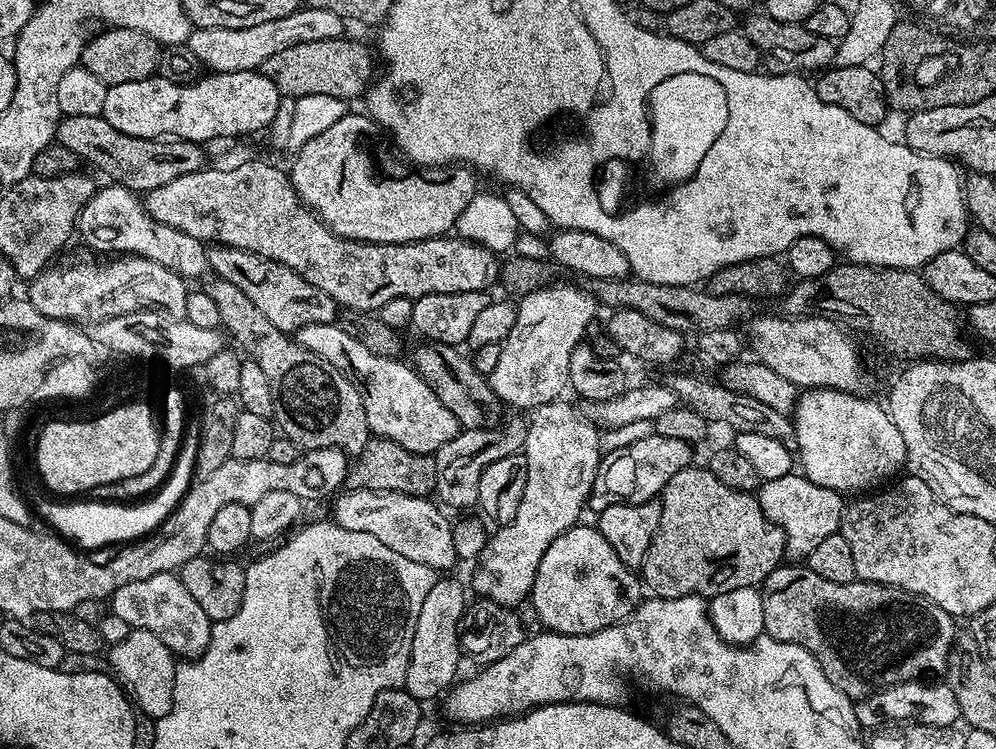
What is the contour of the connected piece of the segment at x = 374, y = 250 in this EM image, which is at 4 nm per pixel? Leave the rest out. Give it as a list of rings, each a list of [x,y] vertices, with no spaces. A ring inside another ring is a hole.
[[[248,160],[233,168],[202,167],[149,190],[143,201],[150,218],[163,222],[165,226],[174,226],[174,230],[182,230],[182,234],[190,234],[190,238],[198,238],[205,245],[234,246],[238,250],[262,254],[262,258],[270,258],[274,262],[282,262],[282,266],[290,266],[290,270],[302,274],[310,286],[318,286],[322,294],[330,294],[341,309],[353,308],[376,314],[394,298],[410,298],[413,301],[426,294],[483,292],[489,287],[487,284],[498,280],[497,253],[468,240],[437,238],[405,244],[367,244],[365,240],[347,240],[334,234],[311,208],[301,202],[292,185],[291,175],[264,160]]]

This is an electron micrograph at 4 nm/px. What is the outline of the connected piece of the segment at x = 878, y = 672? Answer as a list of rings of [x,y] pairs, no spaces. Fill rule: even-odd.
[[[787,566],[775,568],[764,579],[764,583],[759,589],[759,594],[762,598],[762,614],[764,615],[764,632],[773,636],[775,640],[790,642],[810,650],[810,654],[814,654],[818,666],[822,666],[822,674],[826,674],[826,678],[830,678],[830,682],[834,682],[834,686],[838,691],[846,694],[849,700],[855,702],[861,700],[863,696],[870,695],[877,688],[885,688],[888,684],[901,684],[907,680],[919,680],[927,677],[927,672],[943,673],[947,669],[948,655],[952,649],[952,643],[955,642],[958,635],[958,629],[956,629],[957,621],[949,612],[942,610],[942,606],[932,604],[922,596],[914,596],[911,592],[904,592],[901,588],[891,588],[885,584],[870,584],[868,581],[859,578],[850,582],[830,582],[828,579],[814,574],[814,570],[810,570],[806,566],[788,567],[792,568],[787,568]]]

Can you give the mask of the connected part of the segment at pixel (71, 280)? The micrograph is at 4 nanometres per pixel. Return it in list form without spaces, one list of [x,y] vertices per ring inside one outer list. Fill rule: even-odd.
[[[125,255],[123,258],[112,258],[109,264],[64,264],[61,268],[48,266],[36,279],[27,286],[26,299],[42,314],[50,318],[71,322],[95,322],[111,316],[121,316],[131,312],[162,312],[165,316],[184,318],[187,314],[187,298],[189,285],[183,276],[166,270],[166,266],[158,266],[158,262],[150,262],[141,256]]]

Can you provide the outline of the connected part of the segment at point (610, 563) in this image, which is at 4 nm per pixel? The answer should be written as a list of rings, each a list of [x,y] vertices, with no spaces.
[[[584,522],[558,534],[558,538],[550,542],[546,554],[542,554],[542,562],[538,562],[538,574],[534,574],[530,593],[530,605],[544,623],[541,625],[567,636],[594,634],[614,626],[625,620],[641,599],[641,577],[614,554],[599,527],[587,528]]]

